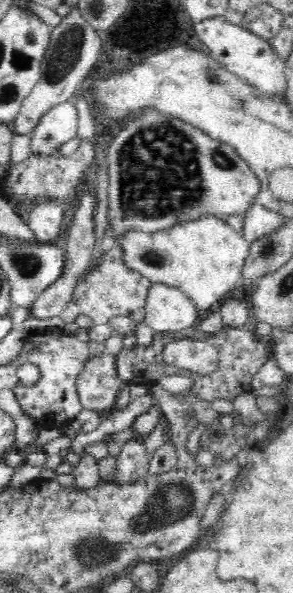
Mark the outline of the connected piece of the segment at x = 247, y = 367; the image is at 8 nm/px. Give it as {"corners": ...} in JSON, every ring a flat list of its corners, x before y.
{"corners":[[224,325,222,330,211,334,211,343,217,348,218,366,214,372,208,375,198,375,191,388,198,391,200,397,212,402,216,398,225,398,232,401,233,398,244,391,251,391,250,379,252,375,272,356,270,343,259,339,250,326,233,328]]}

